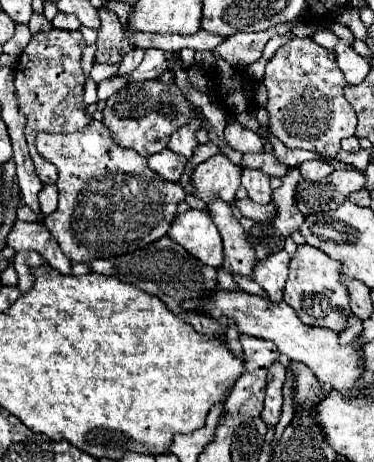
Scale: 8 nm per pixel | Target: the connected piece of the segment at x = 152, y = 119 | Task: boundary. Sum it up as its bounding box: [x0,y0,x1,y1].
[103,79,207,157]

